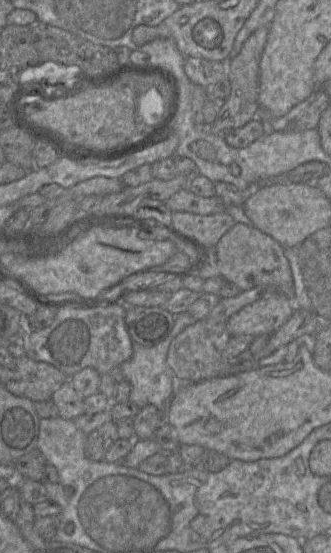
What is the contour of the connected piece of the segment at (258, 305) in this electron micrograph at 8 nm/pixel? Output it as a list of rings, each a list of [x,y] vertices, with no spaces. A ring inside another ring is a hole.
[[[276,292],[232,314],[226,326],[231,336],[271,335],[288,321],[294,309],[288,297]]]

